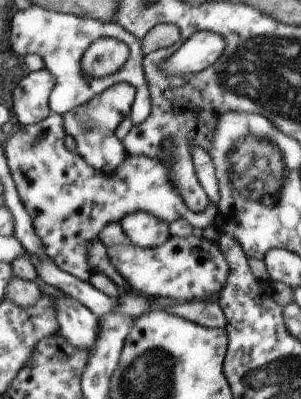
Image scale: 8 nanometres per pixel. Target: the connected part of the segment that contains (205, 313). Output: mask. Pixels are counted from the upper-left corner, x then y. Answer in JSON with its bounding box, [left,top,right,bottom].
[169,301,227,329]

